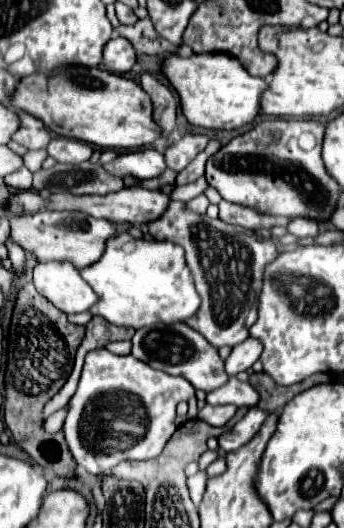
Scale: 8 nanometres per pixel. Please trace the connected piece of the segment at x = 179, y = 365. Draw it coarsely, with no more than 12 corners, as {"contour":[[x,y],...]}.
{"contour":[[188,324],[140,328],[132,356],[212,392],[218,350]]}

